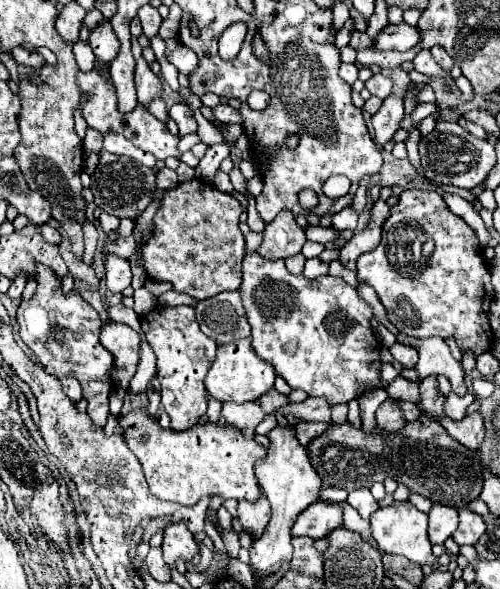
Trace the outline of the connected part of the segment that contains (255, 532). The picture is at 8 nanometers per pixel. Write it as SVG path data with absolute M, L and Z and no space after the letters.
M260 494L254 502L238 502L238 520L252 538L260 538L270 520L270 504L266 504L266 496Z

